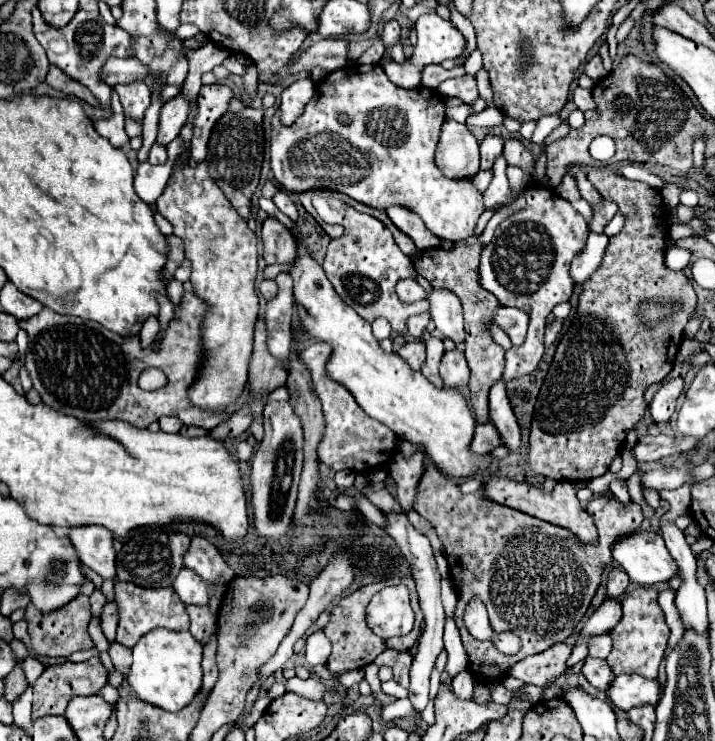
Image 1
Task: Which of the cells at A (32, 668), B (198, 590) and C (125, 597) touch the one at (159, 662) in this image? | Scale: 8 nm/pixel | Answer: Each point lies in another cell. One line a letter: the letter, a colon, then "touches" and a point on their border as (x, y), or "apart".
A: apart
B: apart
C: touches (155, 628)

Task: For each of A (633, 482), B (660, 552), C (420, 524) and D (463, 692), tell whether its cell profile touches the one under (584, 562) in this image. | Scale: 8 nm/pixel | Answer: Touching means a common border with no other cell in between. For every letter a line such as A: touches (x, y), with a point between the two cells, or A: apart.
A: touches (639, 506)
B: touches (613, 541)
C: touches (432, 526)
D: touches (471, 674)

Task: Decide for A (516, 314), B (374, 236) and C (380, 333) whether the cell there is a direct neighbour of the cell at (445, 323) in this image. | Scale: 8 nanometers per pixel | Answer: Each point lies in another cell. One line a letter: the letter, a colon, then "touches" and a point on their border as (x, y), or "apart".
A: apart
B: touches (429, 302)
C: apart

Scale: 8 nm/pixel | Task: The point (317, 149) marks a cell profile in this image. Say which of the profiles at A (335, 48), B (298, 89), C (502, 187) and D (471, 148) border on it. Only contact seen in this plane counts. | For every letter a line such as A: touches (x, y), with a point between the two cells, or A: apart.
A: touches (338, 69)
B: touches (299, 114)
C: touches (483, 200)
D: touches (438, 165)

